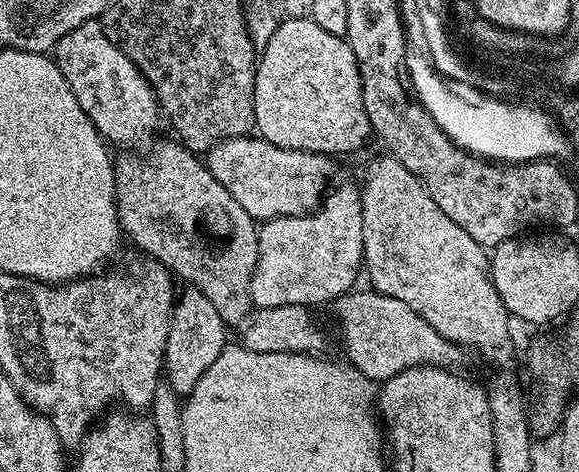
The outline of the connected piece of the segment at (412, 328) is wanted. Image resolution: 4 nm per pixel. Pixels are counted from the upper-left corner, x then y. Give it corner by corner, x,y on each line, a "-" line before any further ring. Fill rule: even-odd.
355,288
348,294
341,294
339,298
334,299
332,309
338,317
338,326
342,329
342,342
346,345
345,357
349,365
371,378
375,384
384,383
413,366
454,364
450,362
458,362
464,357
463,351
456,343
444,340
444,336
440,336
440,332
436,332
436,328
432,328
432,324
428,324
424,316
416,316
416,312
408,308
408,304
396,300
396,296
384,296
377,294
372,288
365,289

